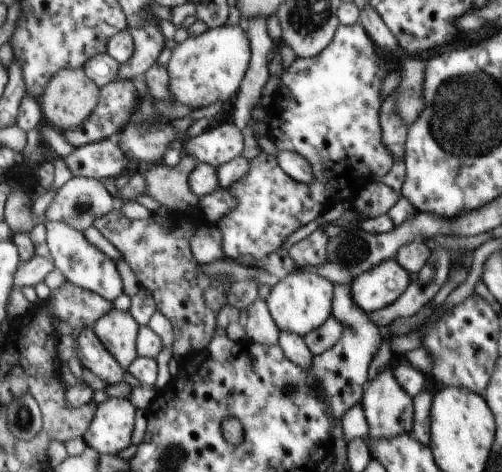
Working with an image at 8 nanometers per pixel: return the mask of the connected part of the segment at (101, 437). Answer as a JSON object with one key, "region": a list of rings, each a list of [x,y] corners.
{"region":[[[108,398],[98,404],[88,432],[82,437],[86,447],[94,449],[99,455],[116,456],[131,444],[131,432],[135,424],[135,406],[124,398]]]}

